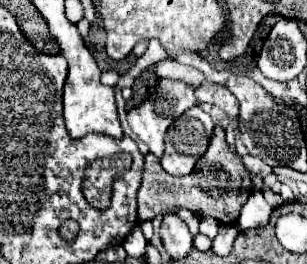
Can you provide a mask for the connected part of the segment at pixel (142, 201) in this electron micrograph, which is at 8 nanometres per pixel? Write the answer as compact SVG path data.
M216 126L208 150L196 162L192 174L188 176L182 178L168 176L154 154L146 156L142 186L138 190L138 222L152 220L158 214L174 212L178 206L182 206L198 216L212 216L220 224L234 224L240 216L240 208L244 206L250 194L252 194L252 182L248 178L248 172L242 166L242 160L228 148L224 128Z

